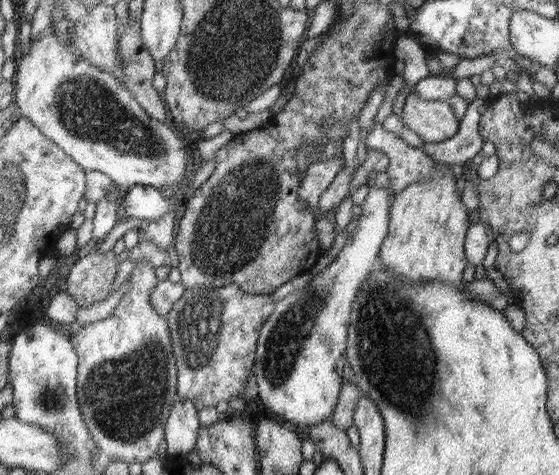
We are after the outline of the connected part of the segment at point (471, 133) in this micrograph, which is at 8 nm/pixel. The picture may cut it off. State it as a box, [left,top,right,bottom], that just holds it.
[423,98,489,164]

